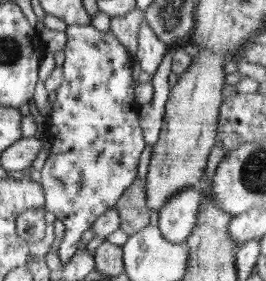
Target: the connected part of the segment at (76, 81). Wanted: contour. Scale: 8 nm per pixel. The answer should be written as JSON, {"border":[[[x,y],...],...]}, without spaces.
{"border":[[[71,22],[66,30],[64,48],[64,79],[59,85],[52,111],[47,116],[44,132],[51,143],[50,154],[41,169],[40,183],[46,198],[45,210],[52,212],[65,225],[65,234],[58,248],[61,265],[78,252],[80,238],[89,230],[96,218],[114,208],[121,195],[137,177],[137,167],[143,149],[147,145],[138,121],[140,105],[135,101],[135,80],[132,60],[128,50],[111,30],[99,32],[92,24],[79,25]]]}

